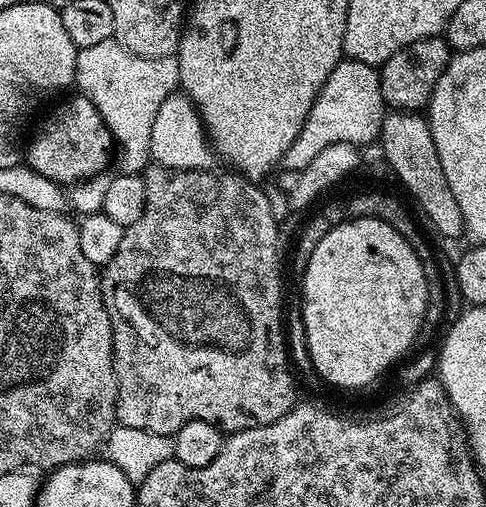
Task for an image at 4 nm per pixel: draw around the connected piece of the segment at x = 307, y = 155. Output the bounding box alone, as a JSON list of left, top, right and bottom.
[282,58,386,171]

